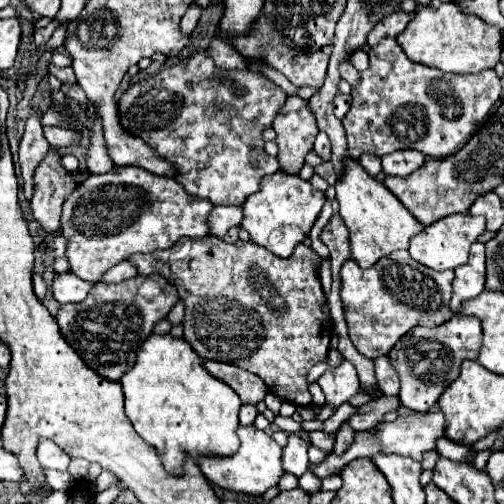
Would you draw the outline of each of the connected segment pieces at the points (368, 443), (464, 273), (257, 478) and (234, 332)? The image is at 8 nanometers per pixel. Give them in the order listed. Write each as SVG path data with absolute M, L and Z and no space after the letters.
M426 412L426 414L408 414L408 416L398 416L396 422L380 422L378 432L356 432L356 440L352 444L352 448L348 448L348 452L344 456L334 456L328 454L326 462L318 464L314 468L314 474L318 478L326 478L332 476L336 468L346 466L348 462L356 460L356 458L370 458L376 452L396 452L400 456L410 456L418 462L422 462L424 452L436 450L436 440L444 436L444 414L442 412Z
M476 242L470 248L468 264L456 268L456 278L452 280L452 300L450 300L452 312L456 312L456 308L460 308L464 300L478 296L484 290L484 282L486 282L484 244Z
M240 426L238 438L240 438L242 446L234 456L230 456L230 458L206 458L200 462L200 468L212 484L226 488L226 490L242 492L246 496L260 498L266 490L278 486L280 478L284 476L282 448L272 440L272 436L268 436L266 432L262 432L254 426Z
M206 236L204 240L180 240L176 248L168 248L164 252L130 256L130 262L136 264L140 274L158 274L176 286L186 308L182 322L184 340L188 340L200 358L226 362L248 370L260 376L274 396L296 406L310 406L312 394L308 390L306 374L314 364L328 356L328 344L334 330L326 296L316 272L320 258L312 248L300 244L294 256L284 260L250 240L226 244L222 238Z

